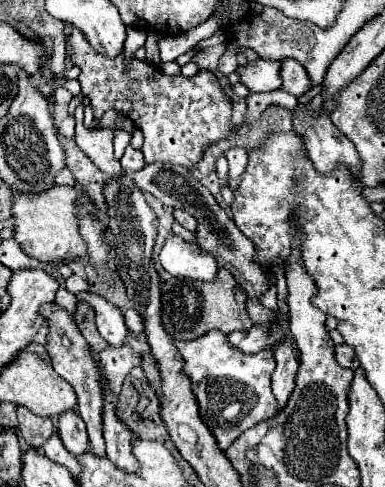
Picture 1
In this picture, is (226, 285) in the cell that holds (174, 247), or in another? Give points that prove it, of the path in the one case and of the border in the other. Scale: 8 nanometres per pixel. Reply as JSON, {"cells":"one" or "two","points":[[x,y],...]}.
{"cells":"two","points":[[172,276],[177,278],[198,280],[201,282],[212,282],[218,278],[219,268]]}

